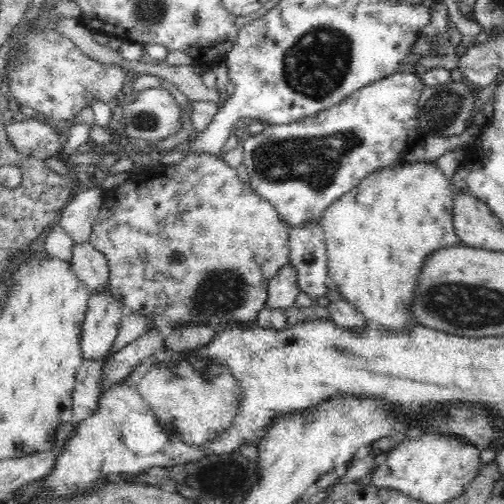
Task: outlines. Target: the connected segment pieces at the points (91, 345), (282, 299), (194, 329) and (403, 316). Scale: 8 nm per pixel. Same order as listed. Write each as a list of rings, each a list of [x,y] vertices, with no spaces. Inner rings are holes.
[[[110,292],[91,294],[81,335],[83,360],[109,356],[110,348],[118,337],[123,307]]]
[[[288,262],[276,272],[276,276],[269,282],[267,306],[286,311],[294,307],[300,292],[296,271]]]
[[[187,325],[172,329],[165,334],[164,346],[167,351],[186,352],[208,346],[216,336],[216,330],[206,325]]]
[[[402,160],[400,164],[378,168],[322,212],[319,225],[324,233],[331,283],[340,298],[352,304],[369,324],[392,332],[408,331],[412,326],[419,326],[414,322],[411,307],[414,288],[418,286],[418,274],[422,272],[426,256],[438,248],[462,244],[453,225],[452,201],[450,182],[437,161],[409,163]]]

